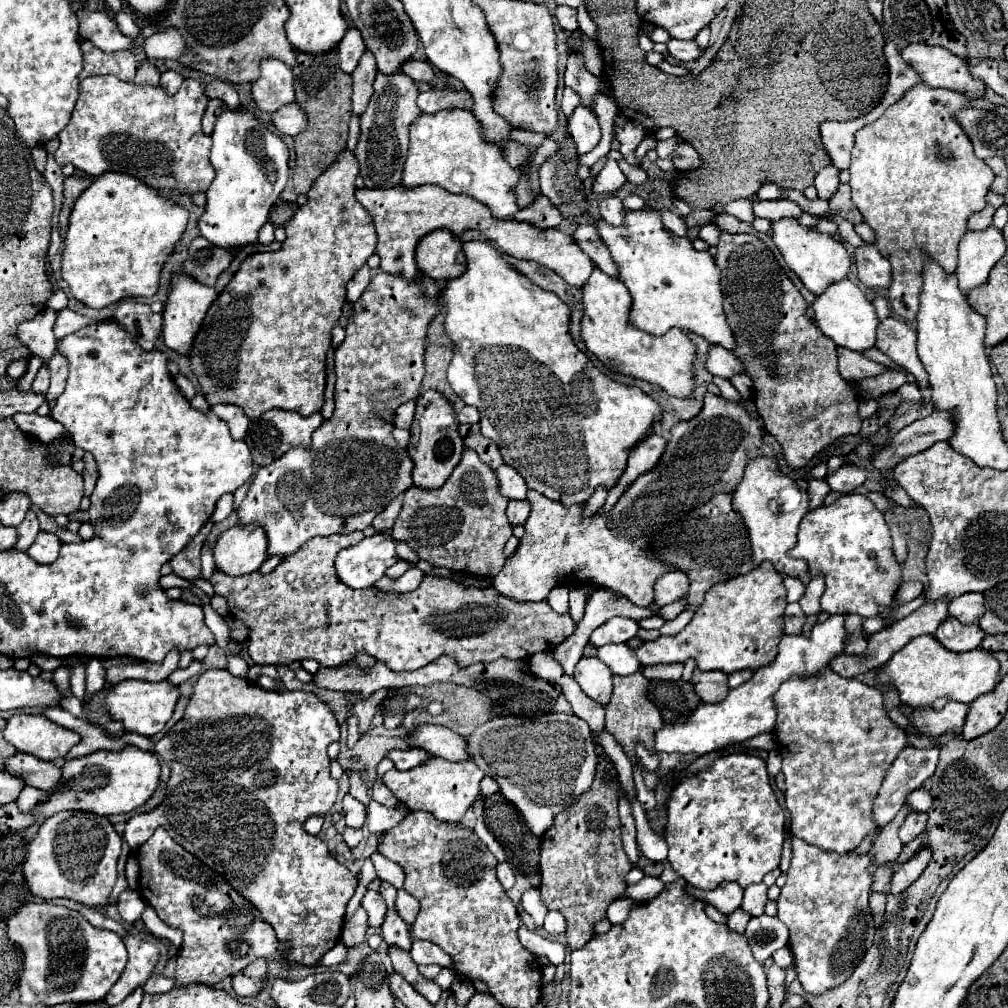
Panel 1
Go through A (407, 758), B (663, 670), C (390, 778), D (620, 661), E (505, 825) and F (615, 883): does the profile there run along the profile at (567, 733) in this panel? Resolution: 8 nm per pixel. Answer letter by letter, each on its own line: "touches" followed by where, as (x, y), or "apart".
A: apart
B: apart
C: touches (478, 766)
D: apart
E: touches (520, 813)
F: touches (576, 800)

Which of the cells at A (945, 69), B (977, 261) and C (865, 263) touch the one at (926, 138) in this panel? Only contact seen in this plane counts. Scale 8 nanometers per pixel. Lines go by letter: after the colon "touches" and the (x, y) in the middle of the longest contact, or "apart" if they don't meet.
A: touches (949, 90)
B: touches (957, 251)
C: touches (889, 262)

